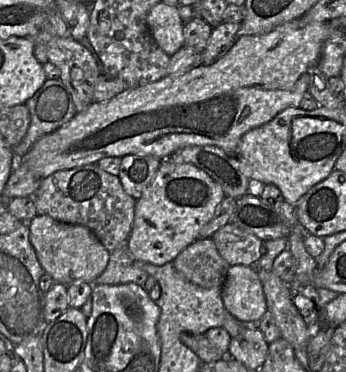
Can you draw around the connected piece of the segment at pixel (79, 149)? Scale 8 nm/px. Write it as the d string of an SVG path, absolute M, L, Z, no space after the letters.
M299 18L284 23L266 34L242 36L237 39L224 56L211 65L200 65L181 74L165 75L160 80L153 83L137 87L128 87L107 101L92 102L85 110L77 113L66 124L38 139L29 151L20 158L20 162L33 174L44 179L60 170L96 164L100 159L105 157L121 158L125 155L149 155L164 159L176 150L192 145L214 145L221 148L227 154L236 156L238 143L246 132L269 122L279 112L288 107L299 107L304 93L308 90L309 69L319 64L323 45L328 33L329 22L308 23L304 18Z

